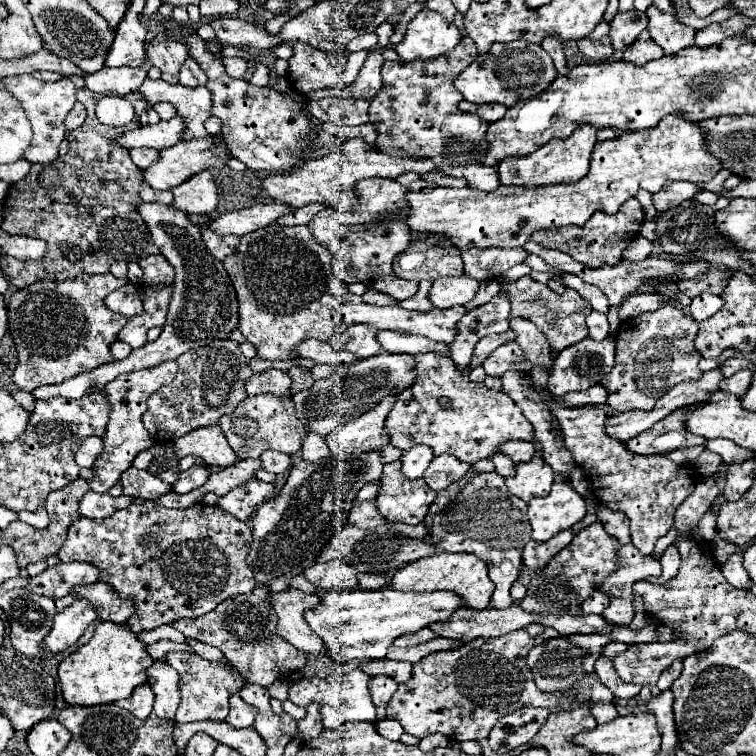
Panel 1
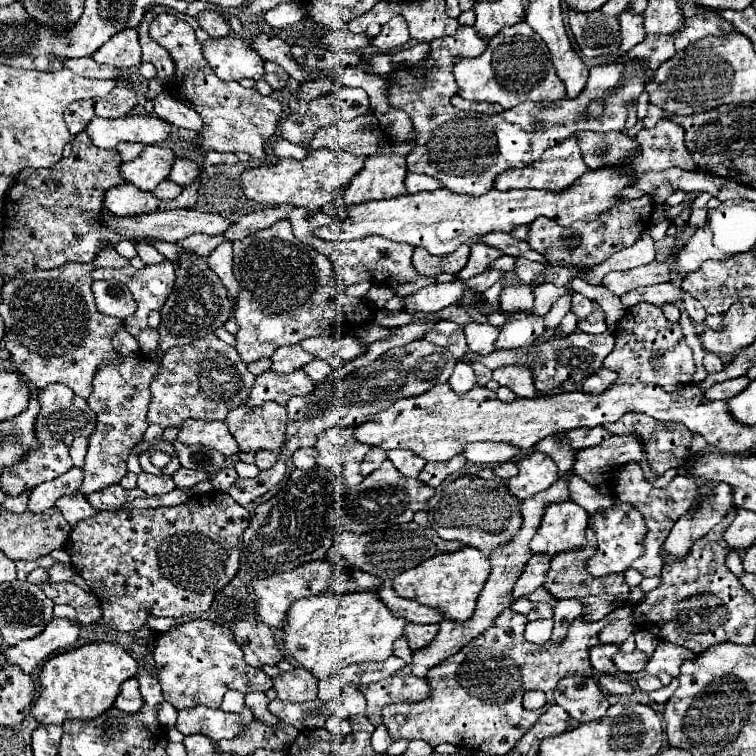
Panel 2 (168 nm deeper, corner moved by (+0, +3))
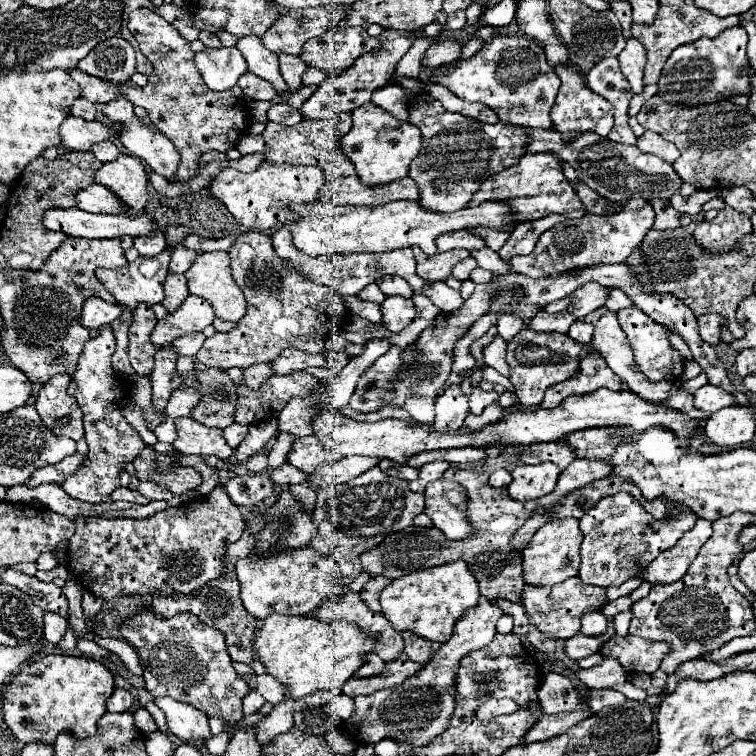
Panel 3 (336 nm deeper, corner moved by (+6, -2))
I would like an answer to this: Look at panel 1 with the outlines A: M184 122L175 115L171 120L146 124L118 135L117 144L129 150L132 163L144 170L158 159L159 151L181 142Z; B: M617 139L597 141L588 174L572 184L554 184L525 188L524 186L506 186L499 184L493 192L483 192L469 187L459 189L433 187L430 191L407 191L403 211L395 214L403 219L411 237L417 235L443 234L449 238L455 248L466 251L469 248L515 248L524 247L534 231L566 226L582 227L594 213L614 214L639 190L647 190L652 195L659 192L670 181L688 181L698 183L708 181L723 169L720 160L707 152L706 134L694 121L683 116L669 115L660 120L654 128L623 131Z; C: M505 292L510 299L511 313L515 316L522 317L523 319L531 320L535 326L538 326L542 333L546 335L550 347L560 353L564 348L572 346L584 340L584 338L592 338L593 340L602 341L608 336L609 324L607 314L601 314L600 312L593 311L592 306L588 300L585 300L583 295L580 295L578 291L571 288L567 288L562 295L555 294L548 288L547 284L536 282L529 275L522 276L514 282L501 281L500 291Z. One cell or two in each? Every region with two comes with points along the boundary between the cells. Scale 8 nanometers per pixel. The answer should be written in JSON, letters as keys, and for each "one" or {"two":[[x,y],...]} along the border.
{"A":{"two":[[129,150],[132,147],[138,146],[154,147],[159,150]]},"B":"one","C":{"two":[[593,311],[584,321],[589,336]]}}

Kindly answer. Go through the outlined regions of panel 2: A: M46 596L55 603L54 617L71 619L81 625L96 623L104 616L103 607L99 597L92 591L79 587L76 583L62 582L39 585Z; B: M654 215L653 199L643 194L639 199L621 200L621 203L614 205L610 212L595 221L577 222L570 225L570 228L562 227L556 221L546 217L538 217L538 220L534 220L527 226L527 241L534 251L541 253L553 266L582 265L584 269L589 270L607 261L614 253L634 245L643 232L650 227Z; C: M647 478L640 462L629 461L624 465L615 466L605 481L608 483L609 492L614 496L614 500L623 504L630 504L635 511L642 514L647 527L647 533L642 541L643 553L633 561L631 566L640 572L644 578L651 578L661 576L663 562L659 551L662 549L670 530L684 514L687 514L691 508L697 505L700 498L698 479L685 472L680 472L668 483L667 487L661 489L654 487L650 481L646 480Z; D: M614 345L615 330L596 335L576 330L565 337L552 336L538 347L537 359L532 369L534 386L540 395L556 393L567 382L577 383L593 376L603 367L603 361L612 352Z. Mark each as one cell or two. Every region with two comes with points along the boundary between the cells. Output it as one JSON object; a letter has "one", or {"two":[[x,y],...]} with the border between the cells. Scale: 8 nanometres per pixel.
{"A":{"two":[[55,604],[69,604],[75,610],[77,620]]},"B":"one","C":"one","D":"one"}

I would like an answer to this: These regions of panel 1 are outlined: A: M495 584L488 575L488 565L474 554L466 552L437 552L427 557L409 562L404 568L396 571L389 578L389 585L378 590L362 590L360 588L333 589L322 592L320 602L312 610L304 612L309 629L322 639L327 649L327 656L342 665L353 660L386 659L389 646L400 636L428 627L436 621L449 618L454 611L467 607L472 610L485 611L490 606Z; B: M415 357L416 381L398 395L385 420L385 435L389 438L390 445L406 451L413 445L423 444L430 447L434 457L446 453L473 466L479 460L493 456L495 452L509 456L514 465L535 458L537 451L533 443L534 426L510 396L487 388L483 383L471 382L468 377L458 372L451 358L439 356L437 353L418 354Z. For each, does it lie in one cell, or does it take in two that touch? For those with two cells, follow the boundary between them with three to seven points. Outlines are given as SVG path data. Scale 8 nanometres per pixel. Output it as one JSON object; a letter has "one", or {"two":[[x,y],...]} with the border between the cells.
{"A":{"two":[[388,585],[405,591],[452,591],[463,606]]},"B":{"two":[[532,441],[517,438],[509,439],[503,442],[496,451]]}}

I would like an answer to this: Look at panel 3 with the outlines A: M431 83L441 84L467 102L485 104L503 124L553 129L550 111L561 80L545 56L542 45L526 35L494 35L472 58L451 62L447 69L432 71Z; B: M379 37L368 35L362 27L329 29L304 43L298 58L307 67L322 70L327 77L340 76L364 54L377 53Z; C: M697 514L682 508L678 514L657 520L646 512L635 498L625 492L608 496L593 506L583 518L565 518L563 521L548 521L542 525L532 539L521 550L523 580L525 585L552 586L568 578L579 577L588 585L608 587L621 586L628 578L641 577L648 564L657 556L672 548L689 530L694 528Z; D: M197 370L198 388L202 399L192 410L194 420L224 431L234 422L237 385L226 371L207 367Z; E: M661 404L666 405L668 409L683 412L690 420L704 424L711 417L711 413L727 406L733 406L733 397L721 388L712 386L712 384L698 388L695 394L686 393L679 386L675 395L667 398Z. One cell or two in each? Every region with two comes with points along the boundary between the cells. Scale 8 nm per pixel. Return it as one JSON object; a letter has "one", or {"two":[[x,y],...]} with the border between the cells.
{"A":"one","B":"one","C":{"two":[[579,519],[578,526],[582,534],[582,541],[579,550],[580,564],[578,576]]},"D":"one","E":{"two":[[693,394],[692,403],[698,409],[710,413]]}}

